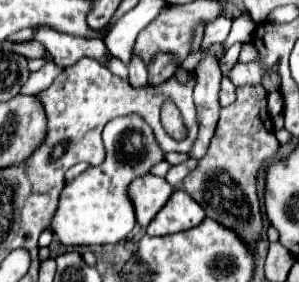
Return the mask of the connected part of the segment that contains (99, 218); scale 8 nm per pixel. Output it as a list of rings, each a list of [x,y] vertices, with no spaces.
[[[141,117],[111,119],[103,129],[103,143],[107,149],[105,161],[67,181],[61,191],[49,229],[63,245],[113,245],[123,241],[135,227],[135,213],[125,187],[135,177],[147,175],[149,169],[163,161],[165,155],[157,149],[153,131],[145,121],[141,121]]]

